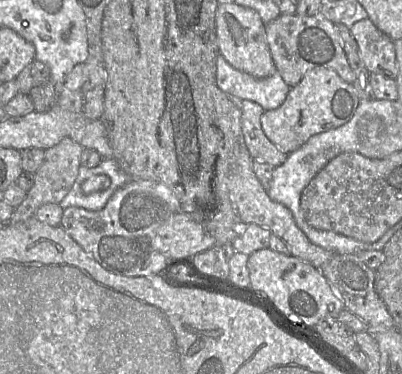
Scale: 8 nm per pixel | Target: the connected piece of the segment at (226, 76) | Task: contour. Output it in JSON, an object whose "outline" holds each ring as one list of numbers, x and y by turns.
{"outline":[[218,54,216,60,216,84,226,94,236,96,241,100,250,100,258,103,264,111,279,107,284,102,291,88,277,72,266,78,255,78,232,67,220,54]]}

